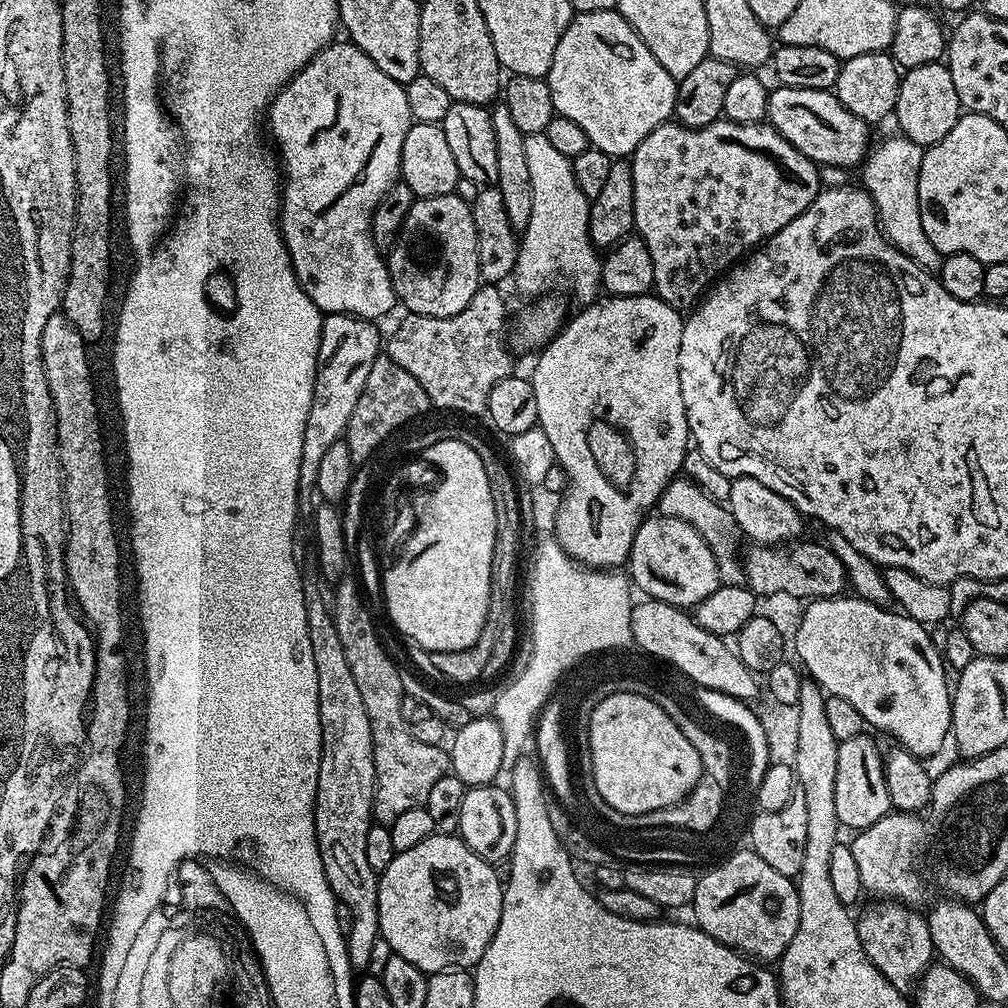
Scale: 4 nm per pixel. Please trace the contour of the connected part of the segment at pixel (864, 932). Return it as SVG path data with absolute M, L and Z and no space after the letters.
M876 902L873 908L865 910L856 920L858 938L862 942L862 950L866 950L866 958L878 966L881 974L895 987L908 990L919 981L924 971L934 960L934 949L928 921L923 915L916 913L915 907L899 902Z

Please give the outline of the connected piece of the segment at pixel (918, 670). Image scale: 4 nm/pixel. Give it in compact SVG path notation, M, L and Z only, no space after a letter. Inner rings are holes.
M839 596L830 599L813 600L805 605L800 618L799 628L792 636L796 654L801 660L799 660L799 663L806 672L808 670L807 675L816 681L827 695L844 698L846 702L850 702L850 704L862 714L865 723L869 727L874 726L884 732L888 732L892 737L897 739L896 742L901 747L907 749L913 756L917 758L929 758L928 756L936 753L943 746L945 740L947 742L952 726L950 680L946 678L948 672L939 647L933 643L929 629L908 615L896 610L892 612L893 610L887 607L874 605L874 603L870 603L870 601L857 596L846 597L847 596Z

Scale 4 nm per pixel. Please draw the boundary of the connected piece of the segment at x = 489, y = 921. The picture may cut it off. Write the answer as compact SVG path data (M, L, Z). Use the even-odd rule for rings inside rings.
M433 834L396 857L378 876L378 922L380 938L390 942L393 953L414 962L426 974L450 968L471 969L482 958L496 933L502 914L502 880L489 861L471 852L456 834Z

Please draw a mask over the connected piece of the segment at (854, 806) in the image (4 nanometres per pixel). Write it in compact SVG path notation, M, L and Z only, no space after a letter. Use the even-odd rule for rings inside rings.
M861 734L846 738L838 743L838 774L834 774L834 806L845 829L863 830L887 816L892 803L886 790L884 777L884 756L880 748L868 737Z

